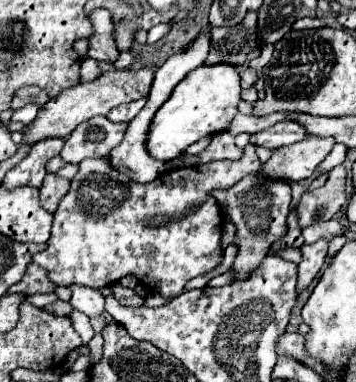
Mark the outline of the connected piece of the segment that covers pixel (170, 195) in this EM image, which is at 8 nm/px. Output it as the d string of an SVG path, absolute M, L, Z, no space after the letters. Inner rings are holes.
M246 146L240 160L218 160L198 168L176 168L150 184L138 184L114 170L106 158L84 160L80 172L72 180L70 192L54 212L48 248L38 252L34 262L40 264L58 286L82 284L102 288L132 274L152 288L152 292L178 296L188 280L208 274L222 262L220 238L224 220L210 192L234 186L246 174L258 172L260 164L254 146ZM196 202L200 202L200 206L194 212L168 226L150 228L144 224L144 220L156 214L178 216L182 210L190 210Z

